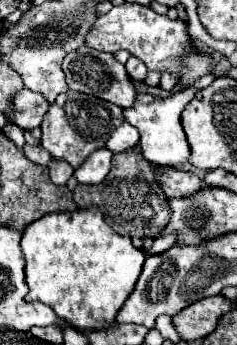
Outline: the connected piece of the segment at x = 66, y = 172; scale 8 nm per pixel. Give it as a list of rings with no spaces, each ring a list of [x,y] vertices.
[[[51,159],[51,163],[47,167],[49,167],[51,181],[55,185],[65,185],[67,179],[73,175],[73,167],[67,161],[61,161],[61,159]]]

